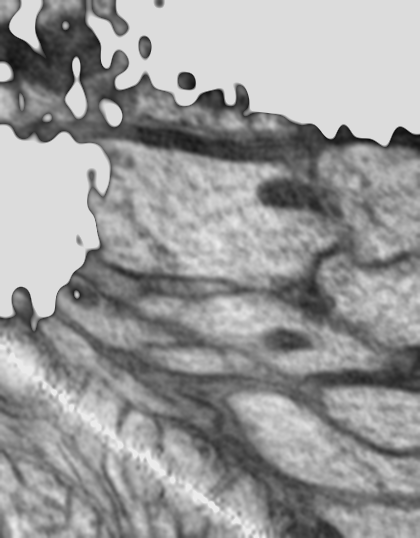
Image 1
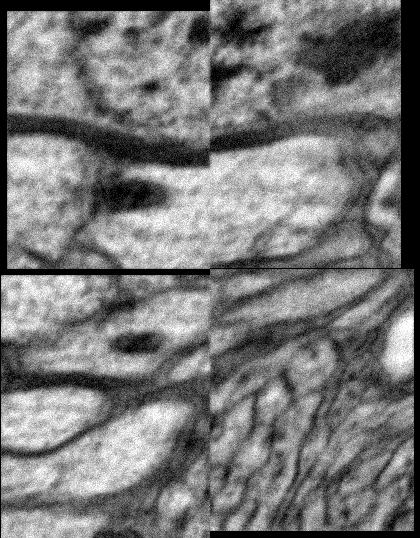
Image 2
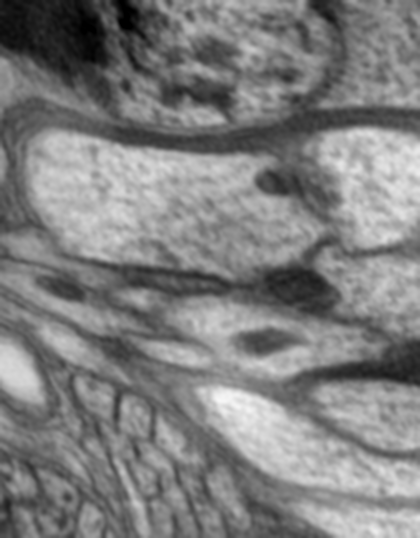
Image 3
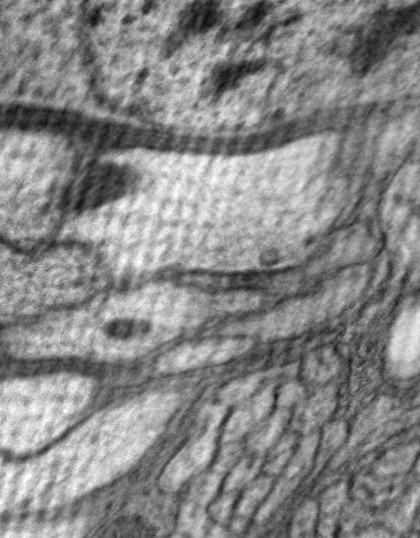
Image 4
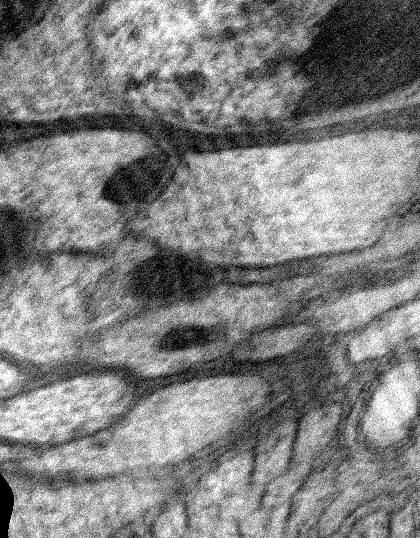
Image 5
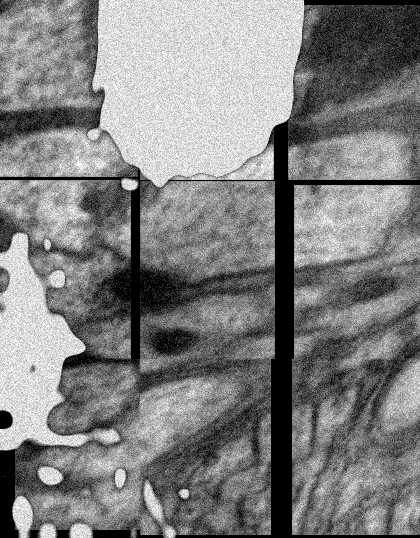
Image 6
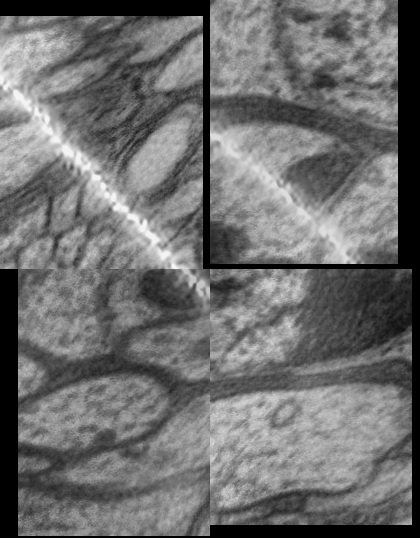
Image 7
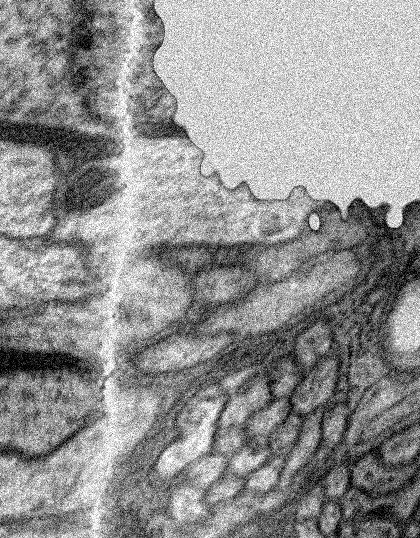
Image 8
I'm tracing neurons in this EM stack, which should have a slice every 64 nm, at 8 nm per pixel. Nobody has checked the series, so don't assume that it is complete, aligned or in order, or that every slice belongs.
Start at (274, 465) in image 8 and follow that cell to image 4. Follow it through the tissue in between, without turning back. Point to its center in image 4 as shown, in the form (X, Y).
(251, 498)

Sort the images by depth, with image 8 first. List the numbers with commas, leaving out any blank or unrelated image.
8, 4, 2, 1, 3, 6, 5, 7

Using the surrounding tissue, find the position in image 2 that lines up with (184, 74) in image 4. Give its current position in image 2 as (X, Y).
(194, 86)

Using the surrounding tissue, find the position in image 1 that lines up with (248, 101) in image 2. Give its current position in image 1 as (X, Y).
(159, 98)

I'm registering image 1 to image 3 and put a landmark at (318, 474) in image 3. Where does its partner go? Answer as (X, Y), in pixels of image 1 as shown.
(326, 471)

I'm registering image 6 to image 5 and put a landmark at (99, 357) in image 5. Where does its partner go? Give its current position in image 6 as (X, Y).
(100, 347)

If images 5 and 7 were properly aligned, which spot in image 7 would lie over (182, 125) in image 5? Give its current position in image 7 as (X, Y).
(373, 127)

